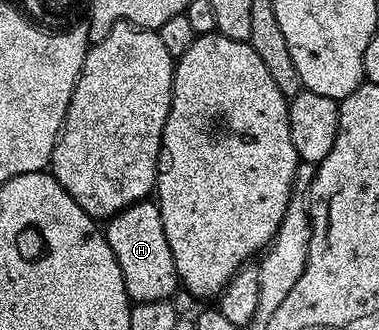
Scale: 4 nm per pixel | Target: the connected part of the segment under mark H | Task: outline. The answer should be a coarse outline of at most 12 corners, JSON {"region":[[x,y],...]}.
{"region":[[156,201],[103,229],[130,303],[167,302],[179,279]]}

